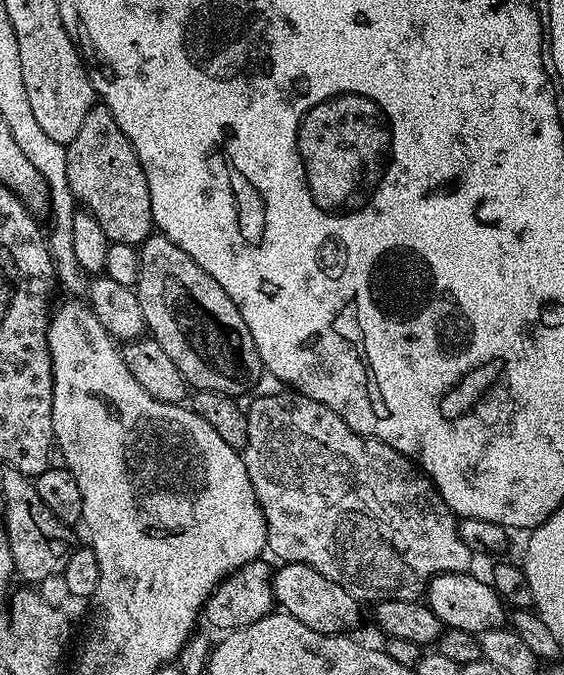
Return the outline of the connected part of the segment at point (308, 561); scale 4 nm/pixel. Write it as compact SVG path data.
M284 390L279 396L264 397L257 395L252 405L247 405L246 411L248 413L248 445L242 450L244 458L244 465L246 470L250 474L250 482L254 486L254 494L256 500L260 504L262 514L266 518L266 534L268 535L268 547L269 553L273 552L277 556L277 561L287 562L290 564L305 564L310 566L314 570L318 570L318 574L322 574L322 578L326 578L330 582L338 582L338 586L342 586L342 590L346 590L355 600L361 602L379 602L382 600L420 600L428 591L428 583L433 580L438 574L446 574L447 572L468 572L471 569L472 559L474 559L474 553L467 548L466 543L459 536L459 523L458 517L455 512L449 510L446 506L446 502L440 497L440 491L432 485L430 477L425 476L420 471L417 465L413 464L408 457L403 456L398 450L394 450L390 446L386 446L380 440L374 440L371 436L359 436L354 430L350 430L350 426L346 426L346 422L338 414L334 414L334 410L330 410L326 406L322 406L322 402L314 402L314 398L306 398L300 395L295 390Z

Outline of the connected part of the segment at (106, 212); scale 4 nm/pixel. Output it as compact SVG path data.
M103 102L93 104L82 121L82 130L68 143L66 152L66 177L69 178L70 190L77 201L98 218L98 226L102 226L102 234L114 244L130 244L139 246L153 235L152 211L150 210L150 186L146 186L146 174L134 154L134 146L122 134L122 126L114 122L114 114Z

